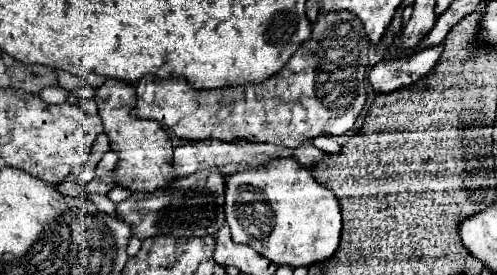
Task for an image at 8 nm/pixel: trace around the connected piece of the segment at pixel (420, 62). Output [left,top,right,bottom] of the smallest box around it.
[368,44,442,92]

